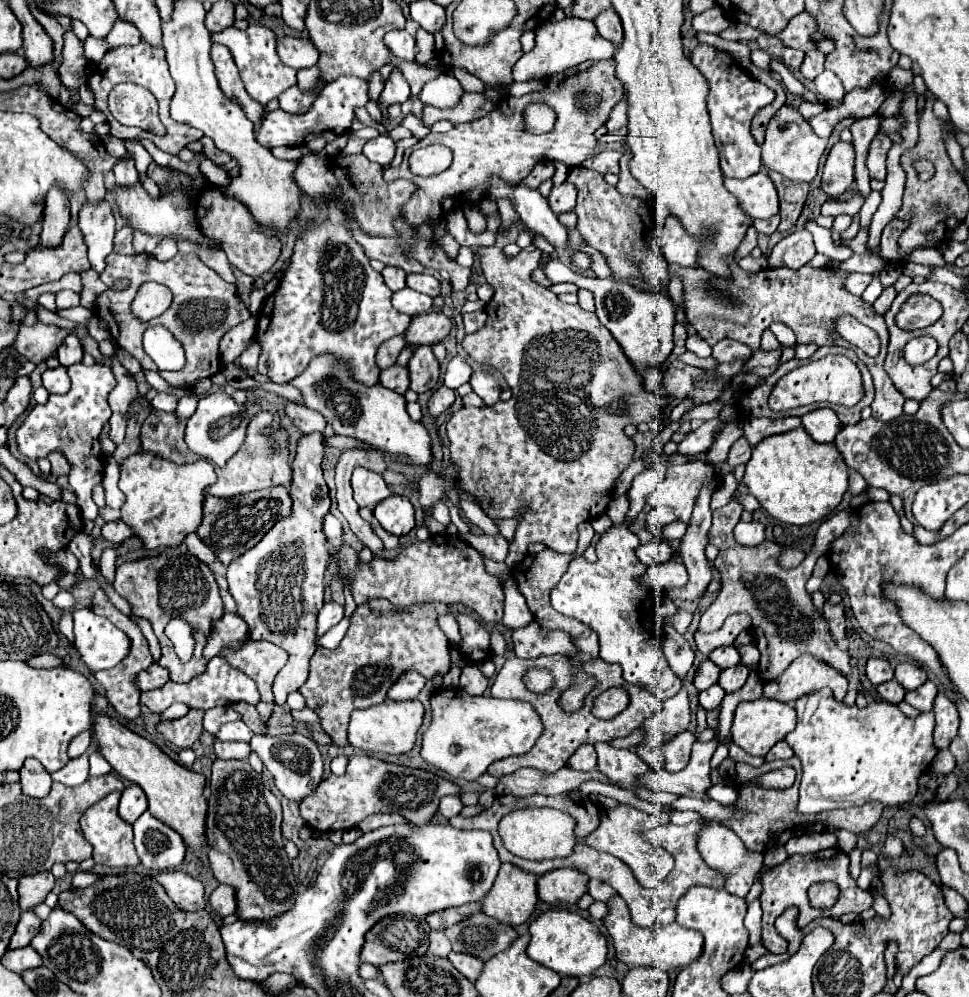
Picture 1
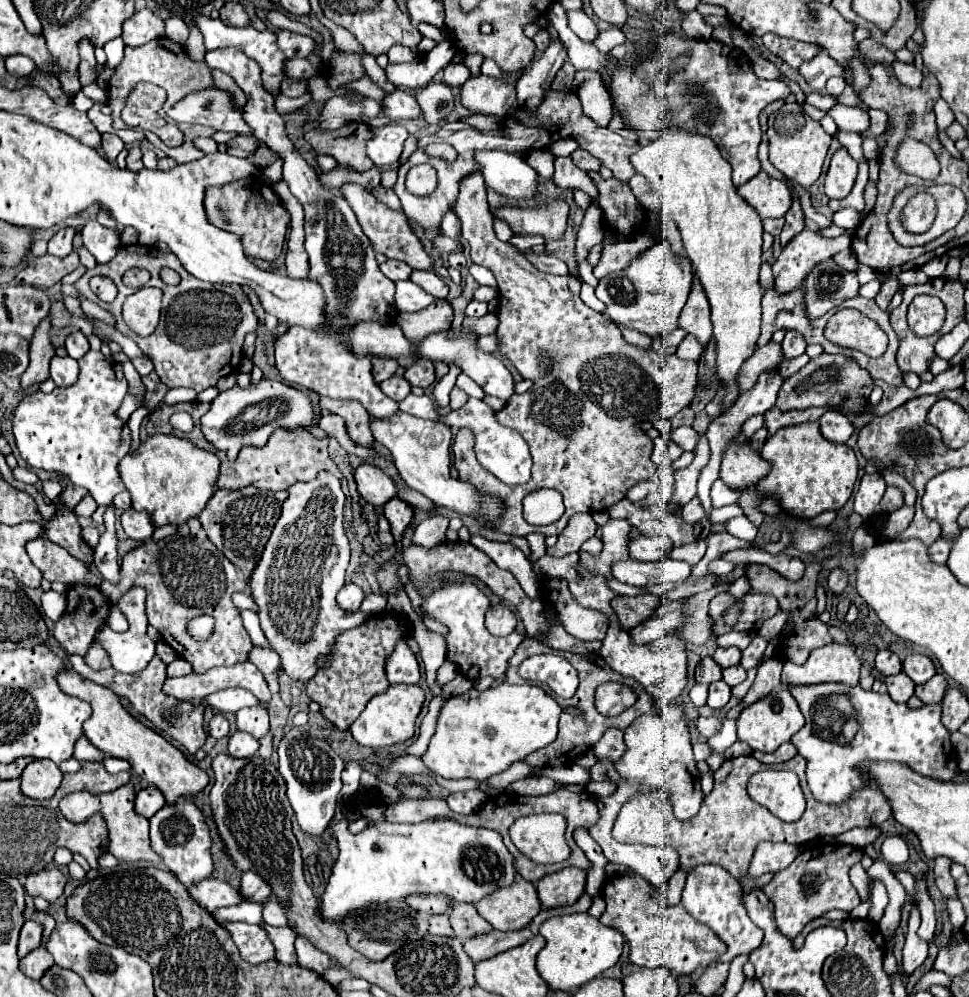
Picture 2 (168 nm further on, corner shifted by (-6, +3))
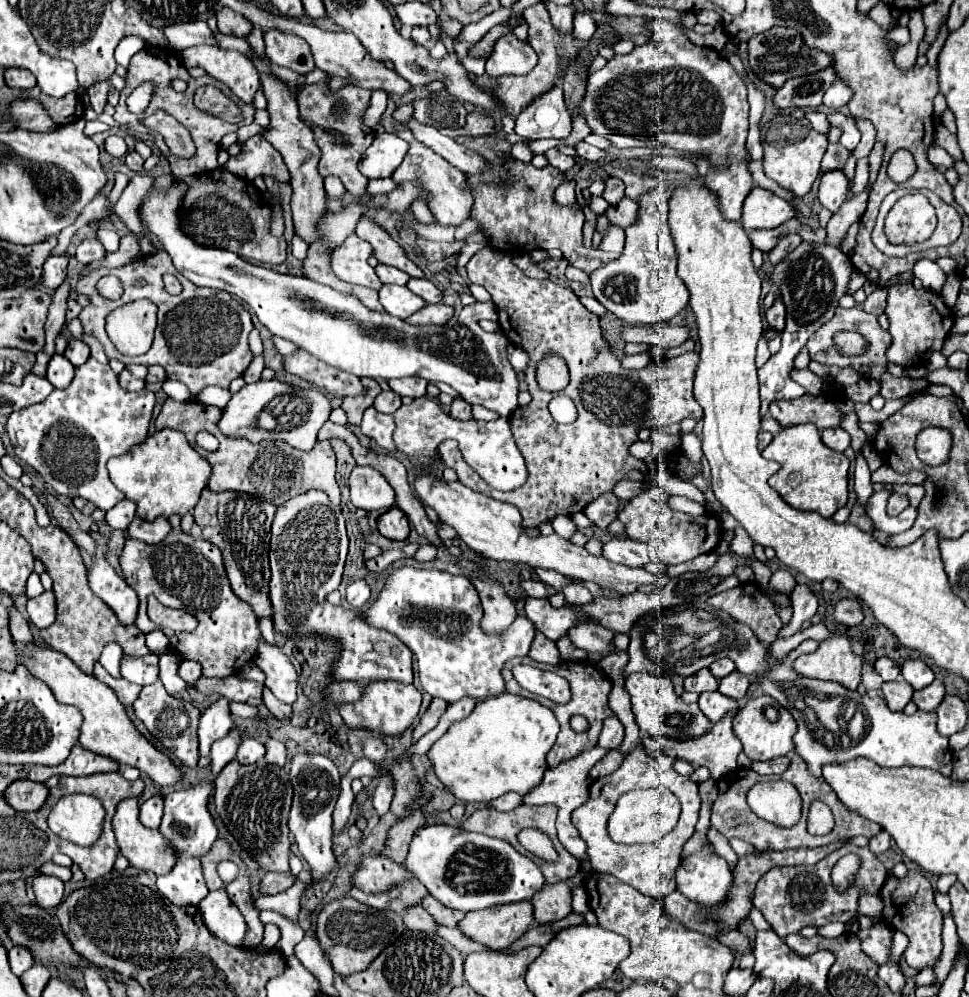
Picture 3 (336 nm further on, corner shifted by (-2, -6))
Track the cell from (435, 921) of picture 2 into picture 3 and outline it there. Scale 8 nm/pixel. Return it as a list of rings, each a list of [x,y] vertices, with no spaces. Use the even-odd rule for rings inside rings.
[[[413,906],[405,912],[403,916],[405,924],[409,930],[421,930],[421,932],[435,932],[437,922],[435,918],[423,908],[423,906]]]

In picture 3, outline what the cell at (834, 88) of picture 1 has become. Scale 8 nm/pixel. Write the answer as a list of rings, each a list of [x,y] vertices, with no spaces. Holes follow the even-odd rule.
[[[833,82],[823,94],[823,104],[831,110],[839,110],[849,102],[849,88],[843,82]]]

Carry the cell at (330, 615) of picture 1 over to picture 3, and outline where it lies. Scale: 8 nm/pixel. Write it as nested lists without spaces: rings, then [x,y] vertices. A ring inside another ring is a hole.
[[[357,580],[347,586],[347,602],[353,608],[363,608],[369,600],[369,586],[365,580]]]

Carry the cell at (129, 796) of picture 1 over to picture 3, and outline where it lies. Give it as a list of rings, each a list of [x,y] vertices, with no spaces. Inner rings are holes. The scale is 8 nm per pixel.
[[[151,796],[149,800],[145,800],[141,804],[139,820],[141,820],[143,826],[147,826],[147,828],[159,828],[161,816],[163,816],[163,798],[161,796]]]

